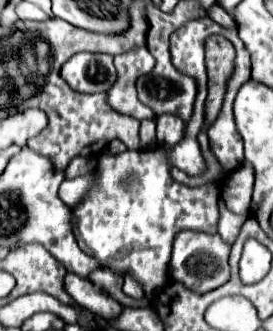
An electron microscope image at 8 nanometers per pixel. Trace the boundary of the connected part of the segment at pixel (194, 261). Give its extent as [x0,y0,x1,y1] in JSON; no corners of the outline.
[170,231,230,295]

